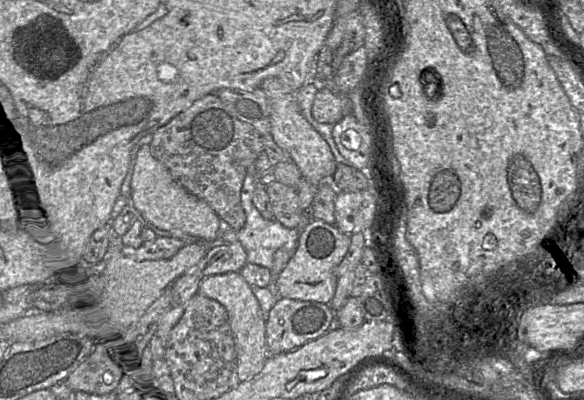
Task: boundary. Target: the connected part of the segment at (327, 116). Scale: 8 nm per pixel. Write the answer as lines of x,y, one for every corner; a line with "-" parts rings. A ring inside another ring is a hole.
319,88
313,104
312,115
319,123
336,124
351,112
351,101
346,96
339,96
326,88

